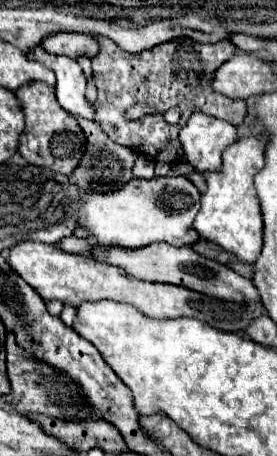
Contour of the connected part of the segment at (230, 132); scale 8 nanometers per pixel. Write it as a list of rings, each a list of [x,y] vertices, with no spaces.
[[[194,111],[180,129],[180,143],[186,161],[196,171],[216,171],[222,165],[222,151],[236,141],[236,127],[230,121]]]

